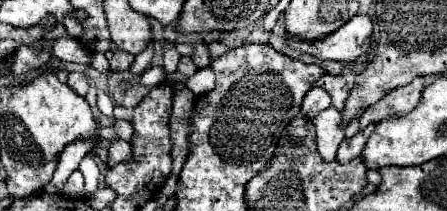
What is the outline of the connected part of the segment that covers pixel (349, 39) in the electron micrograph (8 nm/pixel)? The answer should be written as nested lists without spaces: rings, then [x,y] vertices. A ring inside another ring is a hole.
[[[354,16],[340,30],[326,36],[320,42],[302,42],[298,38],[288,38],[288,46],[300,52],[308,52],[320,60],[338,60],[338,62],[356,62],[362,54],[370,50],[372,20],[368,16]]]

